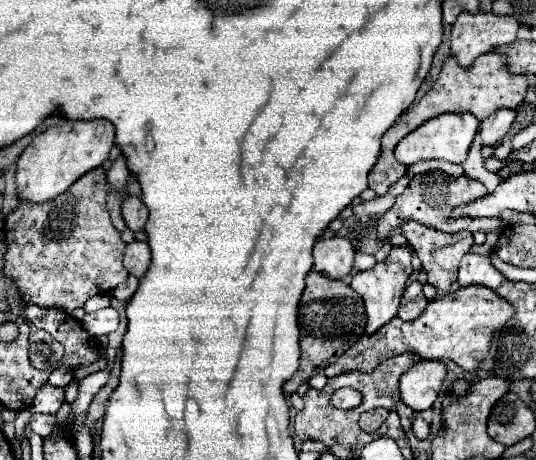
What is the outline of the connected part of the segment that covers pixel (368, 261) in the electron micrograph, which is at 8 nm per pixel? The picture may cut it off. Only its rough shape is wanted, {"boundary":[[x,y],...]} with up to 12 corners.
{"boundary":[[356,252],[354,268],[364,271],[376,264],[374,256]]}

